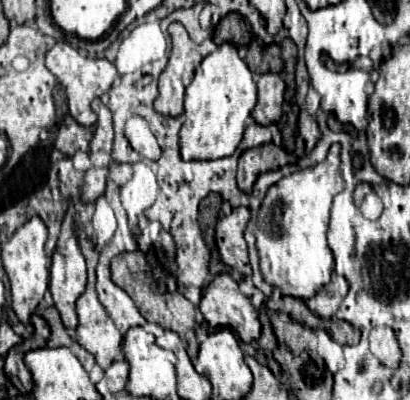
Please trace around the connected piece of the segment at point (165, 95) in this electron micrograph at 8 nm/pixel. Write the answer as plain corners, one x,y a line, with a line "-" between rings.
171,23
169,33
173,49
165,71
159,77
159,97
155,99
155,111
167,117
179,117
185,111
185,87
193,81
203,55
191,41
187,29
181,23

